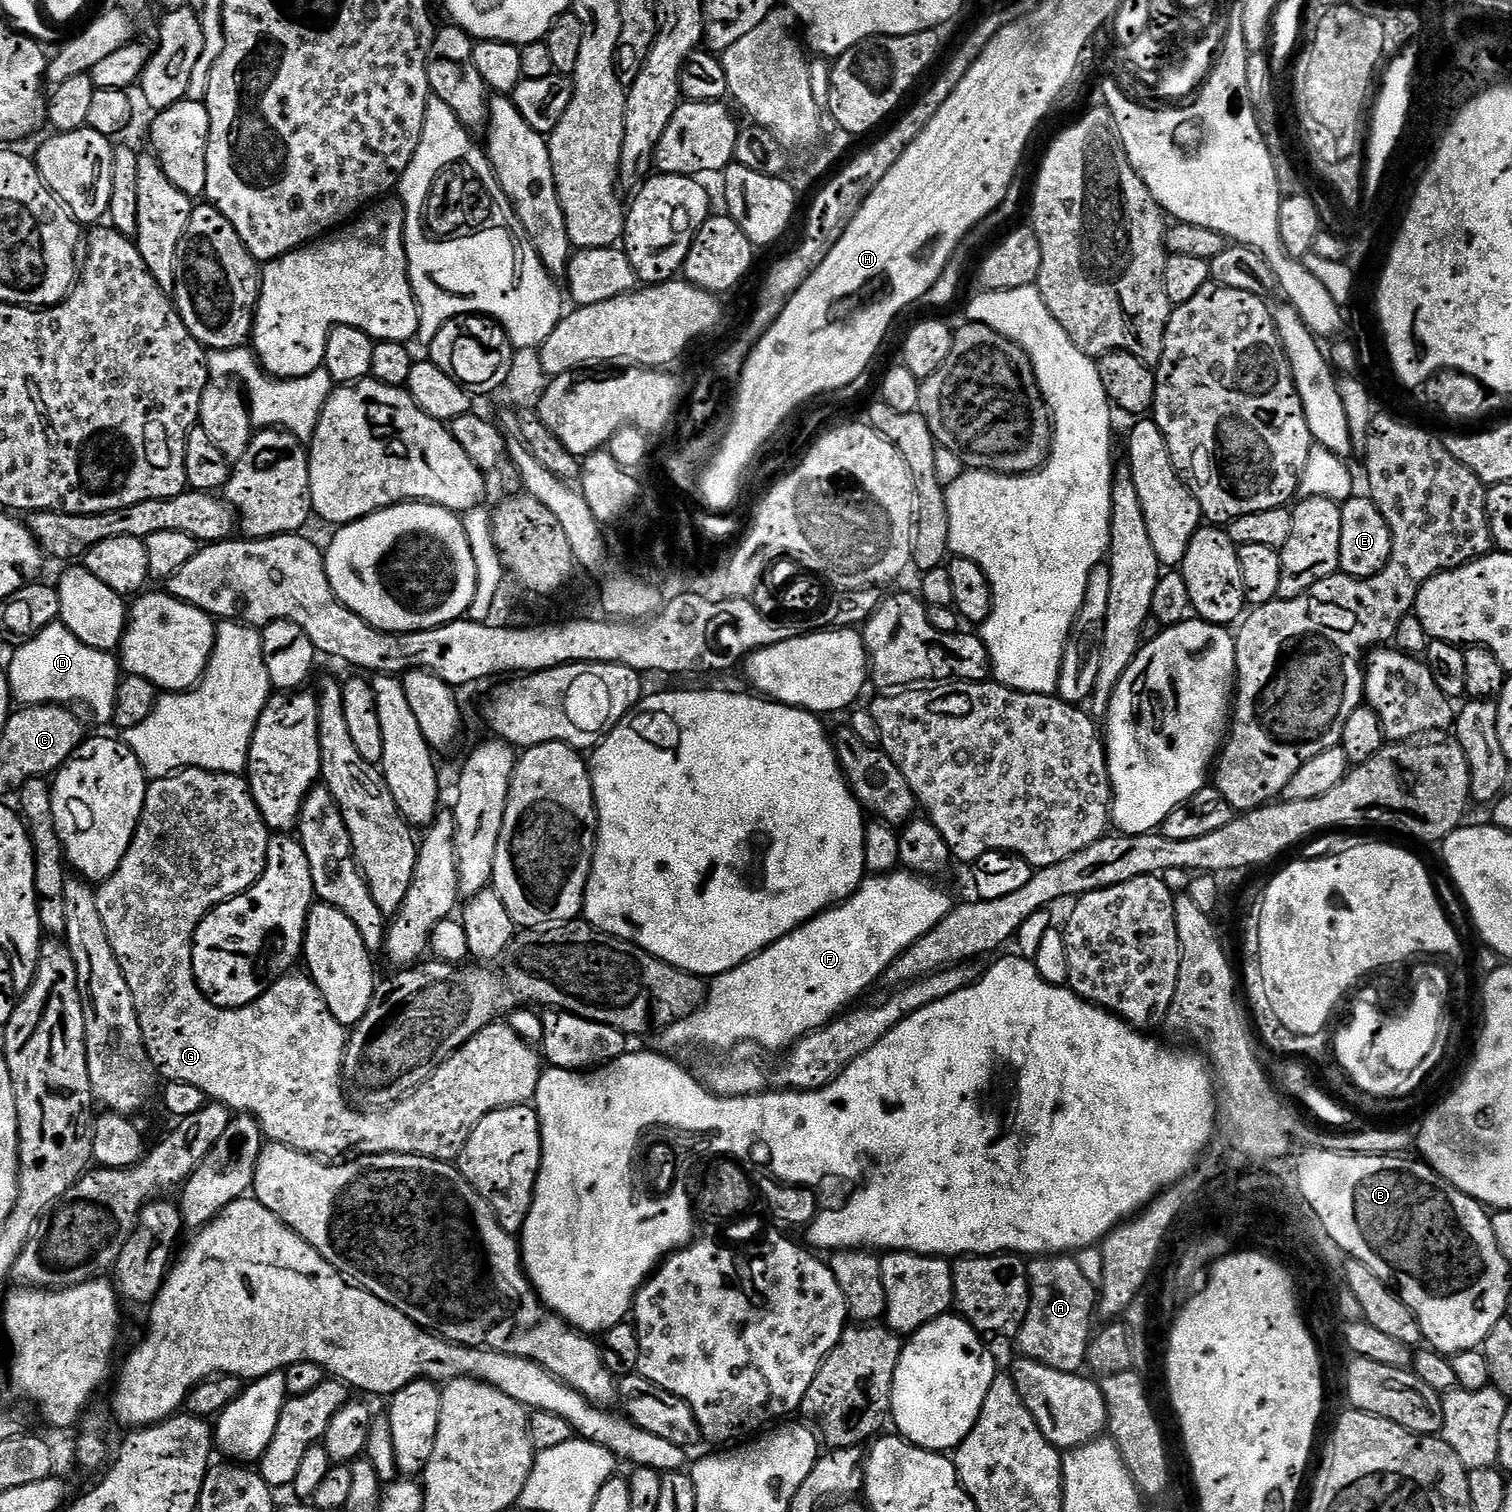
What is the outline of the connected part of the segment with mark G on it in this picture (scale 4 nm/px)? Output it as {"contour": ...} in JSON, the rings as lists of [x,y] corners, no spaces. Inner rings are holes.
{"contour":[[[181,768],[162,780],[152,780],[146,790],[144,809],[140,815],[140,825],[136,827],[134,838],[130,842],[130,850],[126,850],[126,858],[114,870],[109,880],[103,881],[96,888],[96,901],[98,902],[98,914],[102,914],[102,926],[106,926],[106,938],[110,938],[110,950],[114,950],[114,958],[118,958],[118,966],[122,966],[122,974],[126,978],[126,986],[130,986],[130,994],[134,998],[134,1010],[138,1014],[138,1026],[142,1026],[142,1038],[146,1050],[150,1054],[150,1062],[156,1068],[157,1073],[165,1081],[177,1080],[178,1082],[190,1082],[190,1086],[198,1086],[208,1095],[209,1101],[224,1104],[236,1114],[252,1116],[260,1124],[260,1131],[273,1144],[285,1144],[294,1150],[306,1153],[307,1156],[317,1158],[340,1158],[345,1154],[363,1154],[377,1156],[378,1154],[410,1154],[422,1158],[434,1158],[435,1160],[455,1161],[460,1151],[466,1146],[474,1126],[499,1108],[512,1108],[515,1104],[528,1104],[535,1101],[540,1073],[542,1071],[542,1056],[536,1052],[529,1041],[523,1040],[507,1022],[493,1022],[488,1024],[474,1038],[470,1038],[462,1047],[453,1052],[447,1060],[438,1065],[430,1079],[424,1080],[409,1096],[396,1104],[383,1110],[361,1110],[353,1106],[344,1087],[344,1051],[348,1048],[349,1033],[345,1025],[330,1014],[330,1006],[326,1006],[326,998],[314,986],[314,982],[307,975],[289,974],[281,976],[272,984],[253,1004],[237,1006],[235,1008],[219,1008],[204,997],[204,992],[196,985],[194,970],[192,969],[192,940],[196,937],[198,926],[204,920],[207,912],[217,908],[221,900],[229,900],[231,896],[245,892],[251,884],[264,872],[266,866],[266,850],[268,849],[268,837],[270,829],[268,823],[262,818],[258,806],[252,797],[252,787],[248,785],[243,775],[235,772],[211,772],[201,768]]]}

